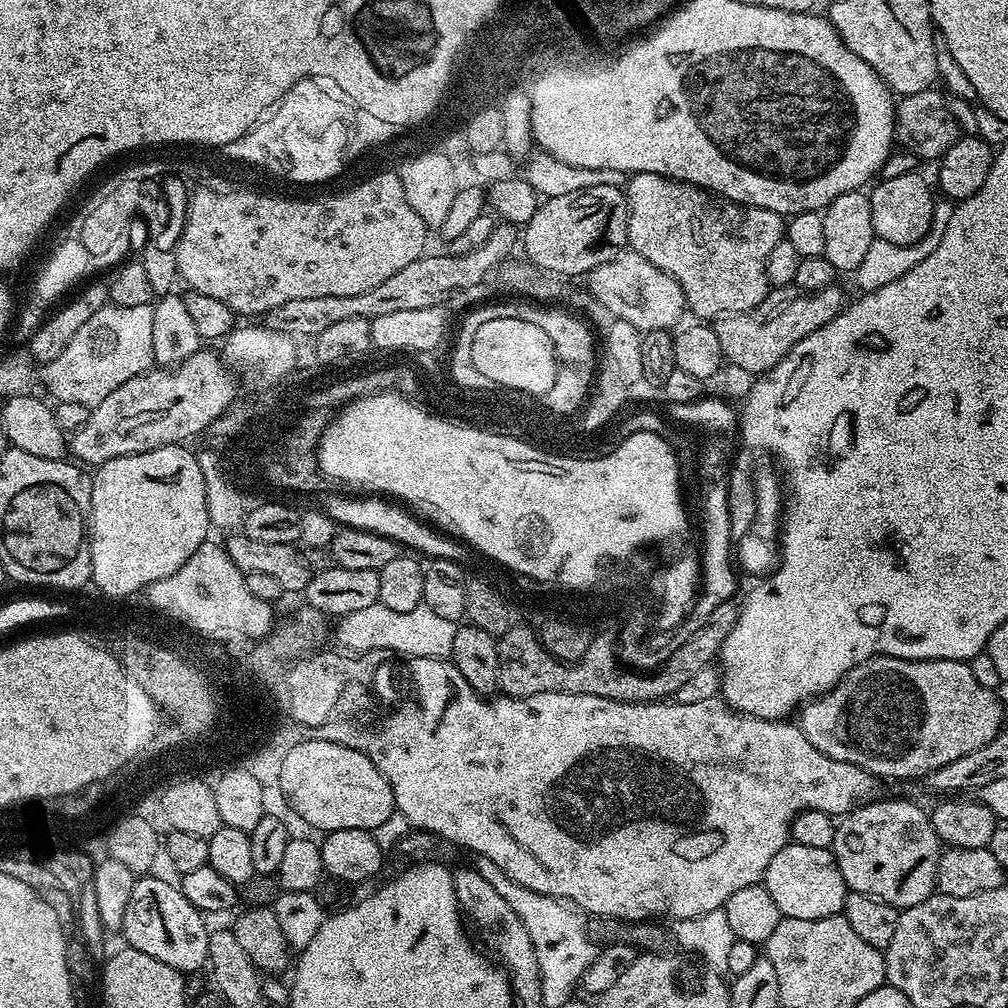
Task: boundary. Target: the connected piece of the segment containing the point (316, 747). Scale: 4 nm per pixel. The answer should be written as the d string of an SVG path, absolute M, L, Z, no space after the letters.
M308 739L293 746L282 764L281 790L289 806L324 834L351 828L373 830L396 811L394 794L378 766L357 748L325 740Z

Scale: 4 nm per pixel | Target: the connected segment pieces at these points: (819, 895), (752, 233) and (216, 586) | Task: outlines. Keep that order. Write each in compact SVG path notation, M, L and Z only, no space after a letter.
M791 842L778 850L774 858L770 858L770 866L766 866L762 883L766 890L770 890L770 898L774 898L784 918L817 920L839 916L844 911L844 899L849 893L831 848L802 846Z
M637 172L626 185L628 198L628 248L642 254L646 262L654 262L658 270L670 274L682 286L684 302L697 321L714 322L719 316L754 310L758 302L767 298L770 285L766 274L766 258L770 250L785 239L786 220L774 210L750 208L736 204L706 188L669 180L667 176Z
M209 538L202 546L198 546L198 550L194 550L194 554L190 554L190 558L186 558L186 562L182 562L182 566L178 566L178 570L170 574L170 578L162 578L151 584L152 601L160 604L162 608L187 616L192 624L197 628L203 628L204 631L233 630L242 632L247 642L263 640L274 627L273 605L250 594L250 586L246 586L244 573L238 570L238 566L234 566L234 562L230 562L227 550L219 543L215 544L214 540Z

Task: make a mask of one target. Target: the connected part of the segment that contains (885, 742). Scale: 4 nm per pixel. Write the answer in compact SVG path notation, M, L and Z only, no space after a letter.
M875 656L873 660L867 660L854 666L854 670L847 672L824 695L814 696L807 701L799 709L798 723L810 743L818 746L818 750L822 750L822 754L826 754L830 758L834 758L838 762L850 762L854 766L862 766L862 770L866 770L877 778L889 776L892 780L912 780L915 776L917 778L928 776L934 770L938 770L938 766L947 766L950 762L958 762L958 758L962 758L965 754L971 754L973 750L978 750L978 746L986 746L986 742L990 742L1001 732L1003 724L1000 723L1004 720L1004 708L1000 705L996 694L993 689L982 686L982 682L978 682L978 678L974 678L971 663L963 660L903 660L893 656Z

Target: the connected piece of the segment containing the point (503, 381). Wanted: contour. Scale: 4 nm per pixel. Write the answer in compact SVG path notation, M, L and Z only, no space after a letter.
M499 316L490 322L482 322L482 326L478 326L478 334L474 334L471 357L479 373L486 375L491 381L500 384L502 387L527 393L530 397L540 398L554 386L558 369L554 346L539 326L526 322L523 316Z

